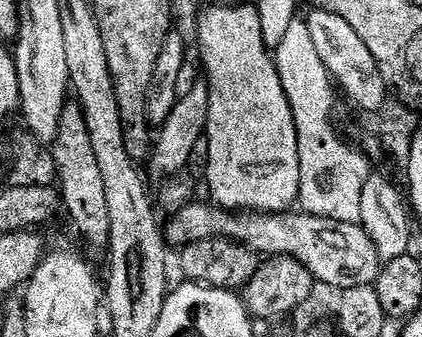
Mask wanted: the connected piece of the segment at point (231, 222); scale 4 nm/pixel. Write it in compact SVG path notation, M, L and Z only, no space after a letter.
M191 201L173 215L170 223L165 223L166 241L171 247L181 248L205 238L231 238L233 242L244 244L255 250L259 256L288 256L300 260L304 268L314 277L315 282L332 284L335 292L348 288L373 286L382 271L383 262L376 252L376 244L357 222L328 220L324 216L312 216L305 212L283 212L281 214L260 214L257 212L239 216L224 210L209 201Z

